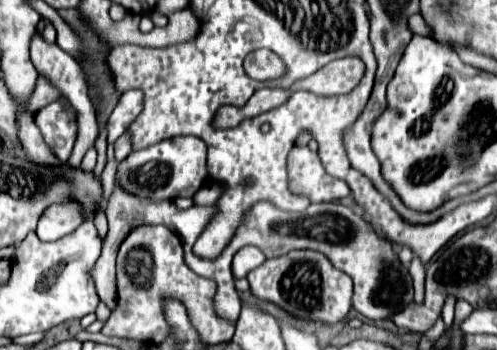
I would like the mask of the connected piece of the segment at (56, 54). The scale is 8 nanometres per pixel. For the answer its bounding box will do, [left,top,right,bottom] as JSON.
[31,33,97,167]

